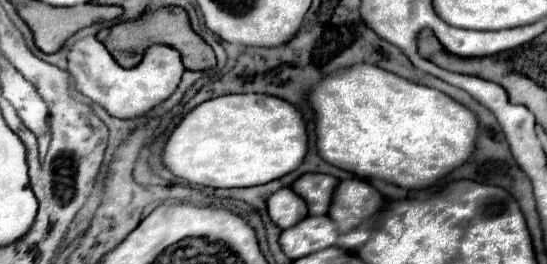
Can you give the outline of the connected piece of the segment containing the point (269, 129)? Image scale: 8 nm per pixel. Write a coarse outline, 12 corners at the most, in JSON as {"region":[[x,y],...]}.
{"region":[[220,95],[188,111],[162,163],[254,187],[308,151],[288,101]]}

